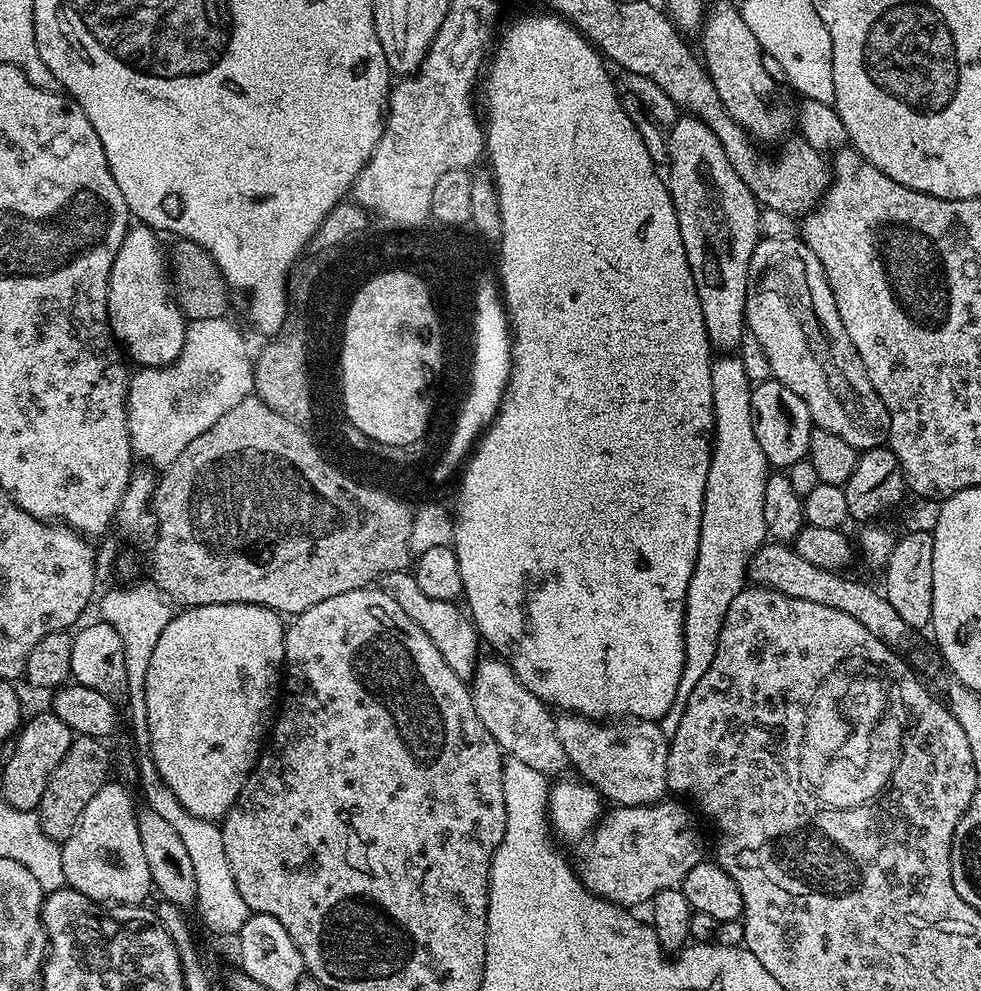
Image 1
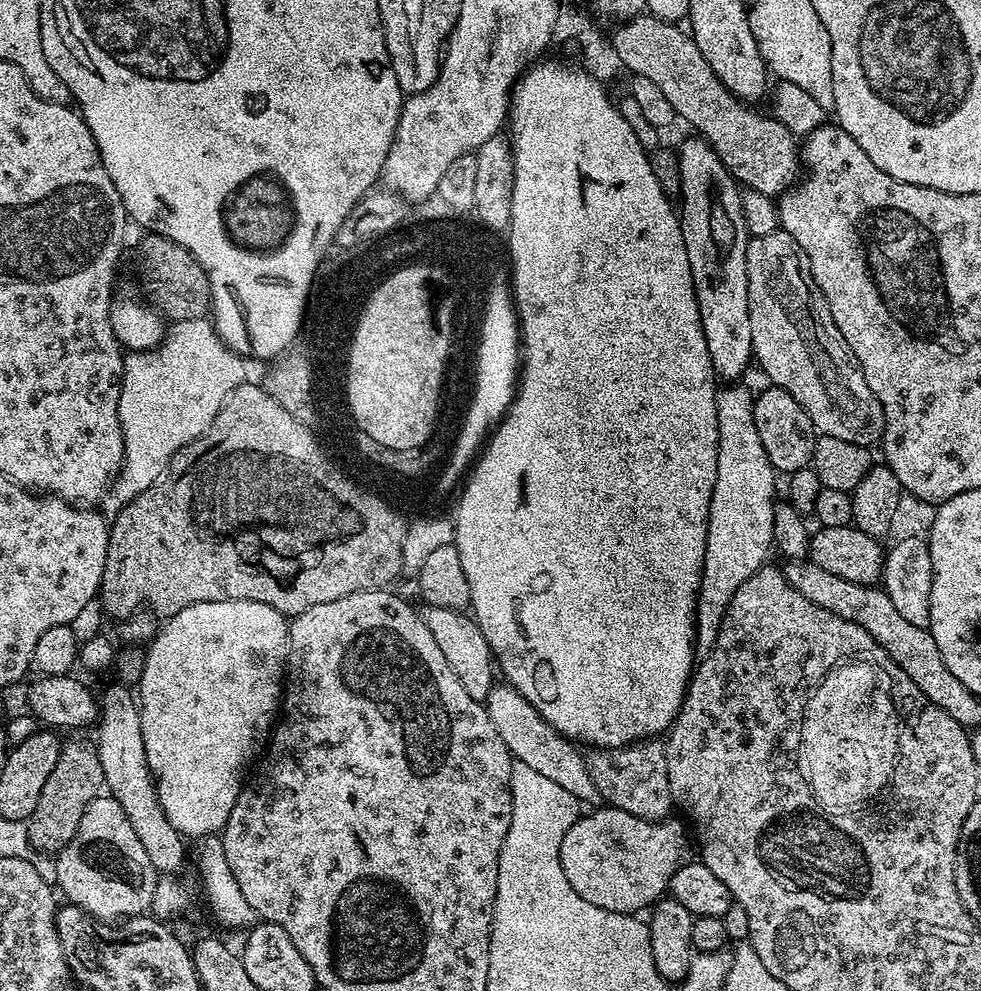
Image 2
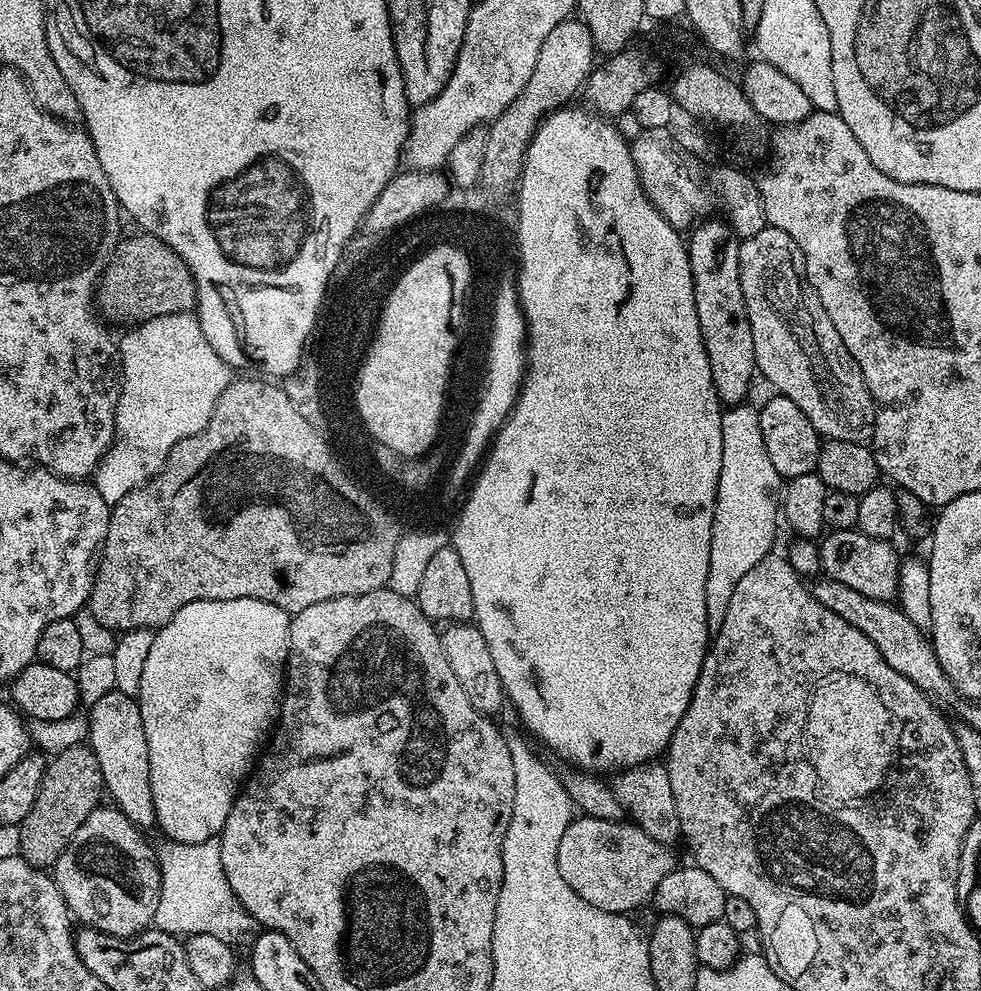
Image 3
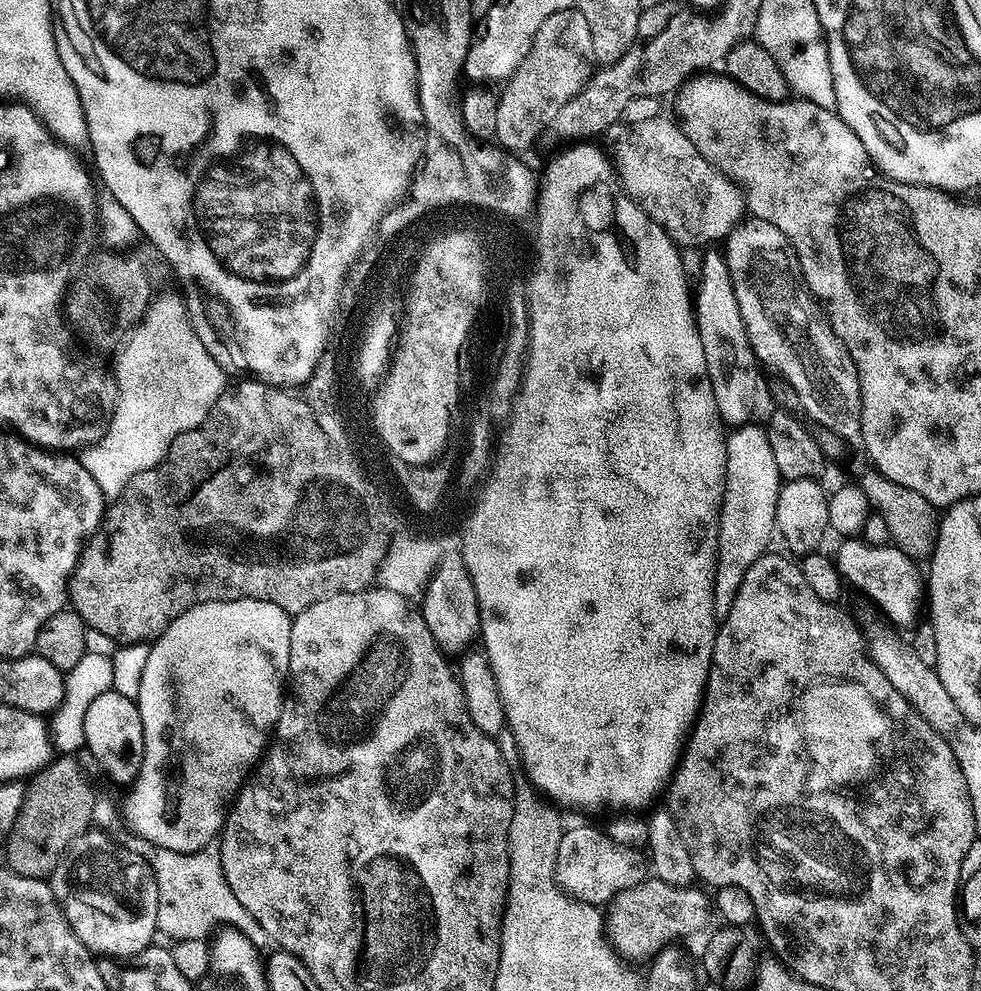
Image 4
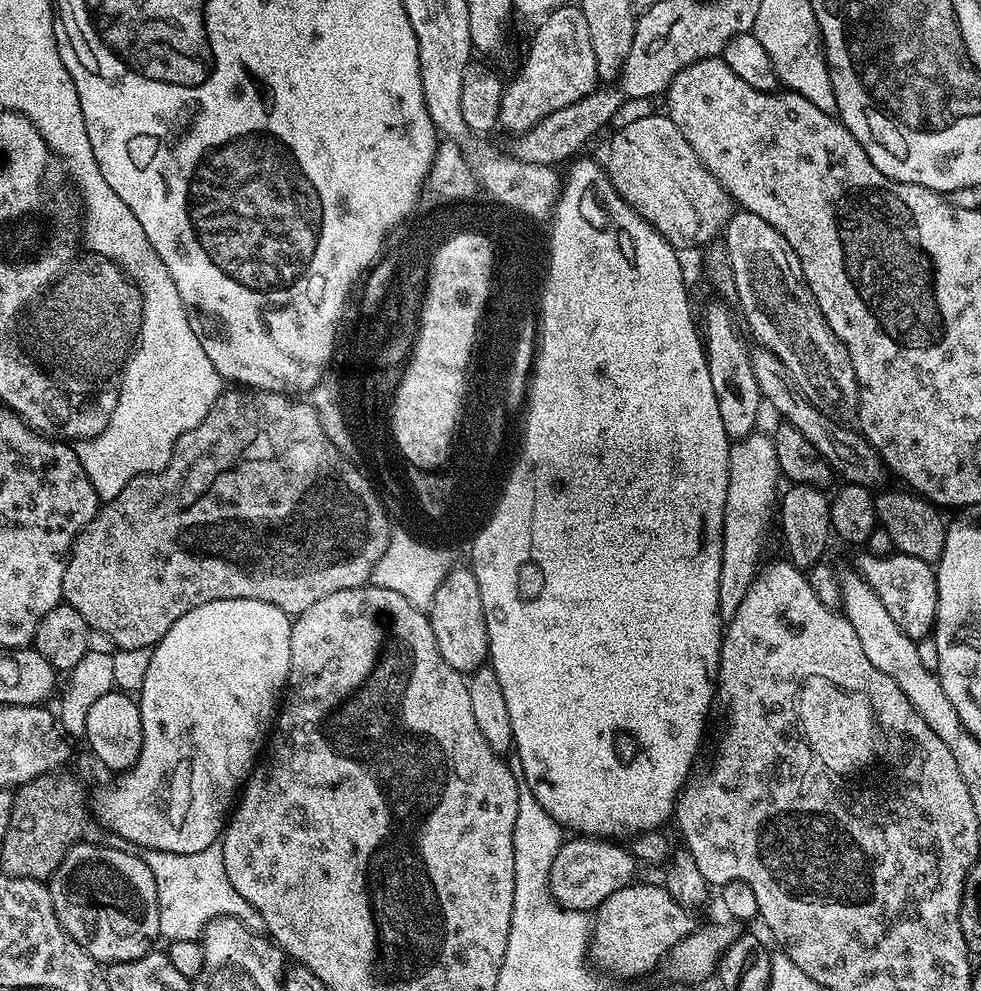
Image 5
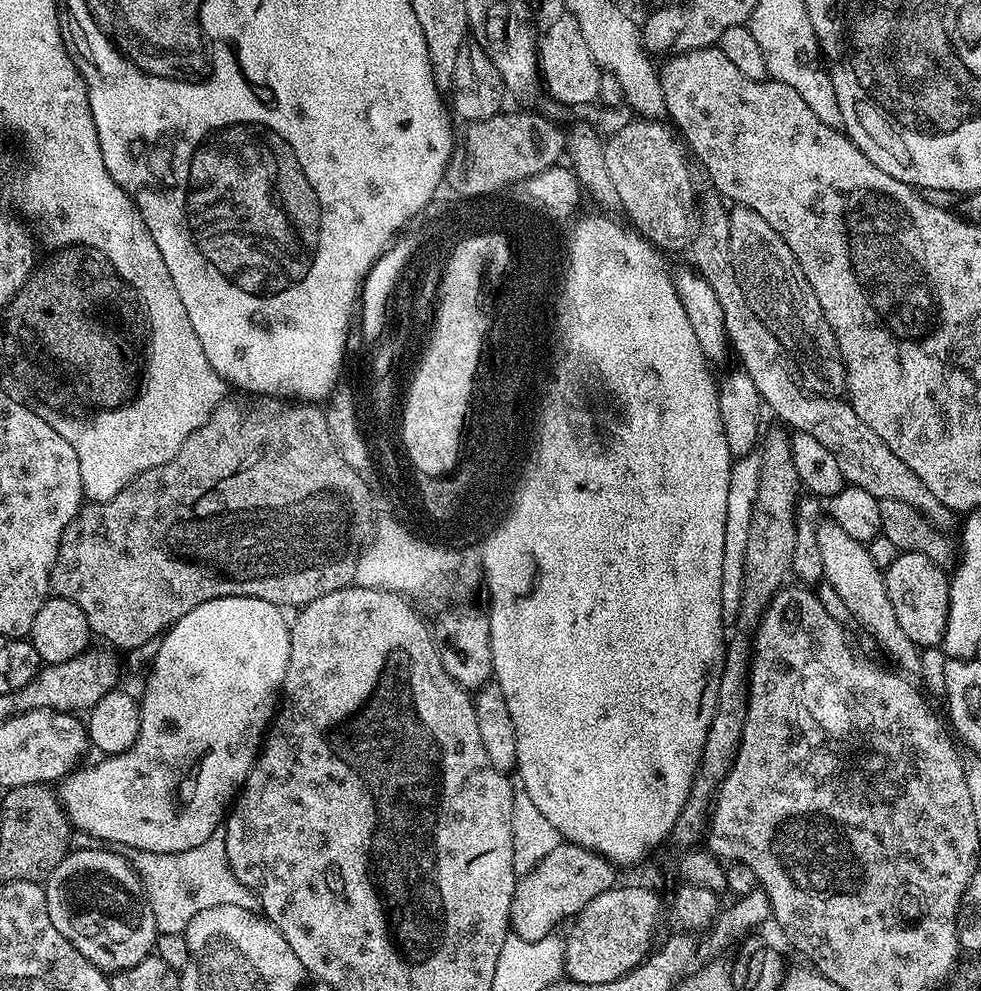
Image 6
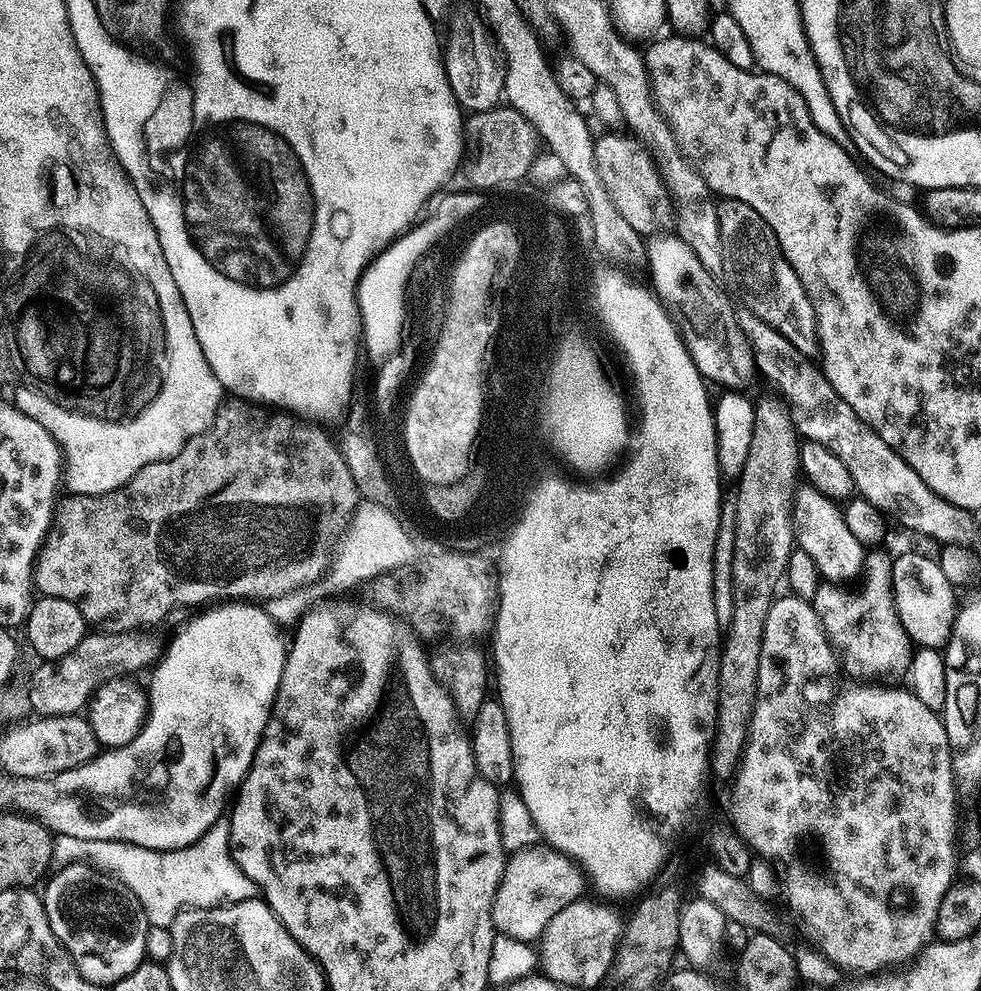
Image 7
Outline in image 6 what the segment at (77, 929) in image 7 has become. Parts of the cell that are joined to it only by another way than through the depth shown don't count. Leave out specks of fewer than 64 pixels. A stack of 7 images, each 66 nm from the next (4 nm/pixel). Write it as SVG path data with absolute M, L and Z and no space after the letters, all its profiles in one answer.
M84 848L81 852L69 851L64 860L43 885L46 894L46 910L50 914L50 922L54 922L54 930L62 934L79 950L81 957L88 960L96 968L105 968L108 974L121 972L124 968L142 962L153 951L156 939L156 919L150 910L144 894L144 883L140 881L137 869L132 868L119 856L119 851L95 852L92 848Z

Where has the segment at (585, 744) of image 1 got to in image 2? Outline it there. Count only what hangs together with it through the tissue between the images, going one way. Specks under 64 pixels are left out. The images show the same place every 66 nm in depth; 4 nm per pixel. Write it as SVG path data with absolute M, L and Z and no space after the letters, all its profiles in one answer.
M659 739L638 740L621 748L598 748L589 753L584 756L584 762L588 767L590 782L594 782L605 805L647 820L667 820L673 815L666 754Z

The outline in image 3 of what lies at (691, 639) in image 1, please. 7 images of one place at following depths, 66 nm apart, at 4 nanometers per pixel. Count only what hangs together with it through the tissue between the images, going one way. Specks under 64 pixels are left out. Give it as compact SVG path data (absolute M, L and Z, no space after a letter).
M751 403L733 404L724 412L722 418L722 474L718 478L718 494L716 495L716 505L714 506L714 526L712 527L712 537L710 538L710 570L706 574L706 618L708 619L709 633L715 632L722 626L722 618L726 618L726 606L730 606L730 598L734 595L734 590L738 582L747 574L753 566L758 566L762 558L766 558L773 551L772 543L776 540L776 516L778 520L778 501L782 496L782 477L778 470L774 470L774 465L770 462L770 454L766 454L766 446L762 442L762 426L760 425L760 414L755 407L751 408Z

